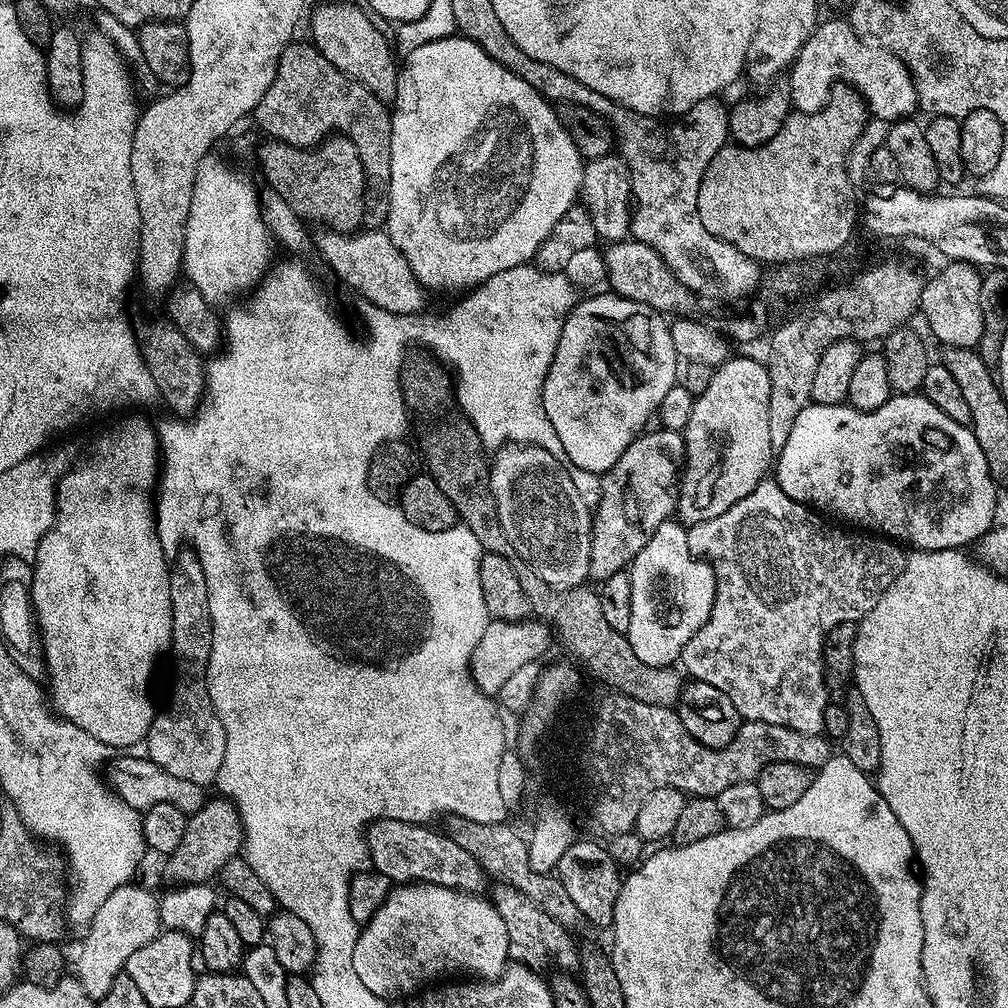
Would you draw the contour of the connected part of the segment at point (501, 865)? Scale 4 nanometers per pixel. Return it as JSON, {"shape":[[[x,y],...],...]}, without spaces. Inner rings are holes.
{"shape":[[[456,818],[451,821],[451,824],[452,840],[458,842],[462,850],[466,850],[474,857],[489,877],[496,876],[492,878],[514,886],[514,890],[522,890],[522,894],[526,894],[530,902],[546,910],[546,914],[550,914],[550,918],[557,920],[568,932],[576,934],[579,933],[580,927],[585,927],[586,921],[582,910],[578,910],[577,904],[570,899],[570,893],[566,890],[566,886],[562,886],[559,876],[552,872],[536,872],[534,866],[530,866],[528,840],[520,837],[511,828],[511,823],[483,824]]]}

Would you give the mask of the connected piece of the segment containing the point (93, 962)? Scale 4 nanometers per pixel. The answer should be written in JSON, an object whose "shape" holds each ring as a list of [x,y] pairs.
{"shape":[[[133,882],[118,886],[118,890],[114,890],[106,902],[102,902],[98,914],[94,914],[83,933],[84,941],[80,944],[80,957],[76,960],[74,976],[91,1000],[103,1000],[114,978],[127,969],[130,954],[146,946],[146,942],[159,936],[162,931],[157,893],[147,892],[138,884]]]}

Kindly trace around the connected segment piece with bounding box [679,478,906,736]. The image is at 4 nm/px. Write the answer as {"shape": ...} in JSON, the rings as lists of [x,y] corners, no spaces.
{"shape":[[[765,478],[753,492],[746,494],[746,498],[742,498],[742,502],[734,502],[734,506],[730,506],[730,510],[726,510],[726,514],[718,514],[718,518],[698,522],[688,528],[690,550],[697,558],[707,560],[709,566],[714,570],[716,597],[714,606],[710,610],[710,618],[706,618],[706,622],[700,627],[698,634],[694,634],[690,638],[690,642],[686,642],[679,663],[684,664],[683,671],[692,680],[710,682],[710,686],[718,686],[718,690],[722,690],[722,694],[726,694],[726,698],[730,698],[730,702],[734,702],[738,714],[744,720],[770,722],[774,726],[786,726],[790,730],[798,730],[802,734],[821,735],[824,731],[823,711],[830,703],[830,697],[828,697],[830,685],[824,670],[824,639],[827,638],[830,630],[834,630],[834,626],[856,624],[863,620],[865,614],[878,602],[880,595],[894,582],[894,578],[898,578],[898,574],[902,574],[906,552],[899,543],[887,538],[877,538],[872,534],[847,536],[846,533],[831,528],[827,522],[829,523],[819,511],[813,510],[809,505],[794,502],[794,498],[787,496],[782,491],[782,486],[776,484],[775,479]]]}

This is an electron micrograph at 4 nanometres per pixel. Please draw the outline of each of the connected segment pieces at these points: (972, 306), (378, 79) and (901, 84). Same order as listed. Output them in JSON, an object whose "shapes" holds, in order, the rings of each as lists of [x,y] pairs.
{"shapes":[[[[948,262],[945,265],[933,280],[925,279],[920,312],[929,330],[941,340],[941,345],[975,349],[982,338],[981,273],[974,264]]],[[[320,4],[314,8],[311,9],[313,12],[310,40],[324,55],[326,62],[345,72],[352,80],[364,84],[366,90],[373,92],[380,100],[395,101],[400,77],[398,60],[392,57],[394,48],[389,37],[387,40],[380,33],[381,25],[363,7],[360,9],[356,4]]],[[[847,19],[824,20],[817,23],[812,37],[792,63],[787,82],[792,87],[792,107],[797,112],[817,112],[828,104],[830,93],[839,80],[851,86],[864,98],[869,113],[875,119],[895,122],[908,118],[917,111],[918,97],[912,74],[895,52],[869,42],[861,36]]]]}

